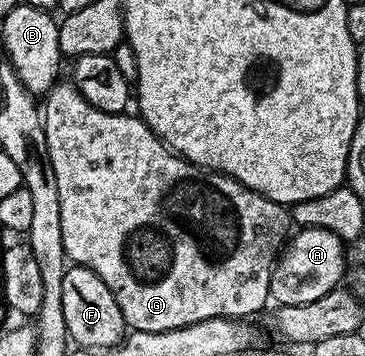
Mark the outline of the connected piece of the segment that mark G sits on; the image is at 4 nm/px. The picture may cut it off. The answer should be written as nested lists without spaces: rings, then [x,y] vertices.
[[[60,82],[52,86],[45,97],[45,103],[42,105],[41,115],[49,158],[53,162],[53,174],[57,174],[57,191],[61,197],[61,242],[65,242],[65,254],[72,265],[93,270],[99,275],[101,282],[109,286],[109,290],[117,298],[123,323],[128,329],[136,332],[168,332],[218,316],[251,318],[247,316],[261,311],[269,304],[271,272],[288,239],[287,231],[292,231],[293,228],[290,211],[284,205],[265,198],[259,192],[252,192],[229,176],[190,164],[188,160],[172,152],[138,115],[97,110],[97,106],[93,106],[75,89],[74,83]]]

